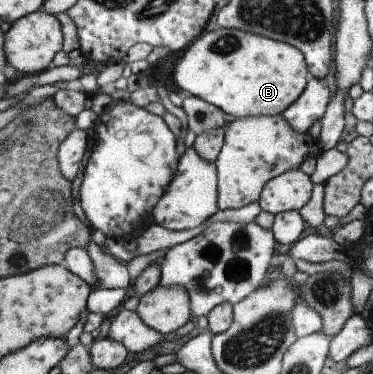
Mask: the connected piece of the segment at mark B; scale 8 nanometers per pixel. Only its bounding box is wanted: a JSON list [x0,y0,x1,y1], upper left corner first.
[173,28,308,118]

